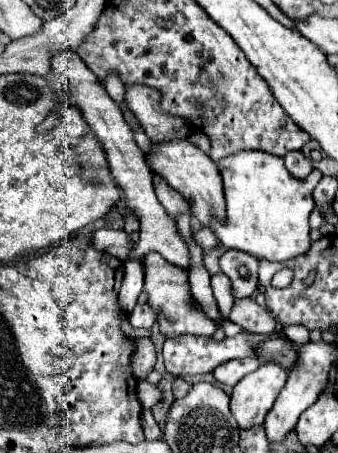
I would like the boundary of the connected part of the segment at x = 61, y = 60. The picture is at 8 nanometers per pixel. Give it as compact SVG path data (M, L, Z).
M62 50L62 54L54 54L50 58L50 64L52 64L50 66L50 80L52 82L66 82L66 88L68 88L74 104L80 108L84 120L98 134L98 138L104 146L104 152L106 152L106 158L108 158L108 164L110 164L110 172L114 176L118 188L124 194L122 200L126 202L126 208L140 222L140 240L134 244L130 260L142 258L148 252L158 252L168 262L182 266L182 268L190 268L190 248L188 248L186 240L180 236L176 220L170 218L166 214L166 210L162 210L162 204L158 202L158 198L154 194L152 170L148 168L146 156L138 148L134 134L132 134L130 126L126 124L126 118L124 118L120 106L108 96L104 84L98 82L96 74L86 68L86 64L80 60L80 56L70 54L68 50Z

